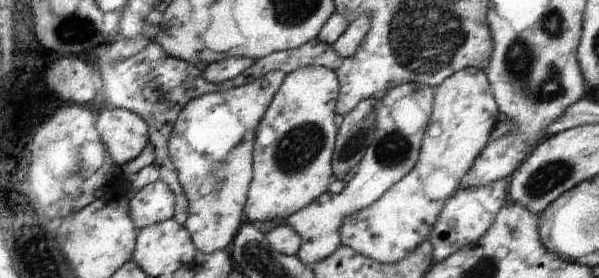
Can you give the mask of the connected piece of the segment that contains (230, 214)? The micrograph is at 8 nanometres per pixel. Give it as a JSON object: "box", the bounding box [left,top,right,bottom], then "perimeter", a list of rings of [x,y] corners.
{"box":[168,72,285,254],"perimeter":[[[267,72],[250,84],[226,92],[203,94],[181,110],[168,150],[189,202],[185,229],[203,254],[229,249],[245,223],[243,208],[252,183],[256,129],[285,80],[285,72]]]}

